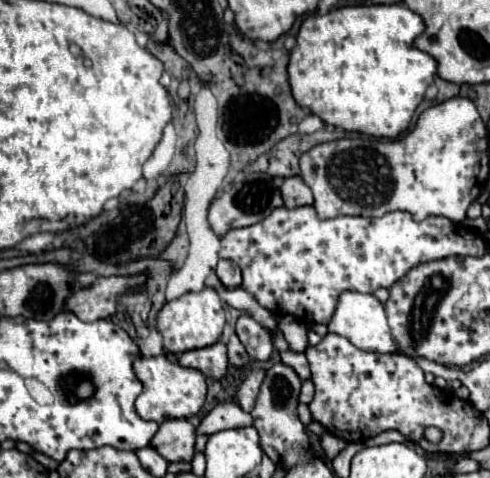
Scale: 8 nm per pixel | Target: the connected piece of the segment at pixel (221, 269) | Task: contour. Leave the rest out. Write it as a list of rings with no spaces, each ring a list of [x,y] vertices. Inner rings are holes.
[[[219,259],[215,271],[225,287],[239,287],[241,285],[241,269],[237,267],[237,263],[233,263],[229,259]]]

